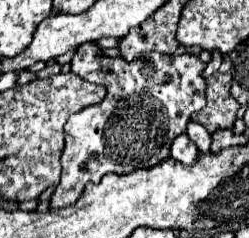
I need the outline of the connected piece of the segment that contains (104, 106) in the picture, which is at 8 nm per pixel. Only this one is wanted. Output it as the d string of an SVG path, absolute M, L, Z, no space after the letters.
M96 43L80 45L70 61L71 72L90 83L100 83L108 89L106 99L98 105L86 107L74 113L66 123L66 147L62 153L62 181L50 197L50 209L62 209L74 205L82 195L86 183L98 183L106 173L132 173L136 169L150 169L170 157L172 141L186 131L192 113L206 105L206 79L202 71L206 67L198 55L180 55L170 59L168 55L152 53L148 59L128 63L122 57L106 57Z

